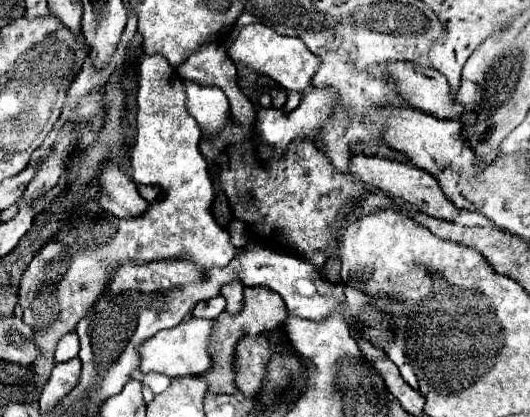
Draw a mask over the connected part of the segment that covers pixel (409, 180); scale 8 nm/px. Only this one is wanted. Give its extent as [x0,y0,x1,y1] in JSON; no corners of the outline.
[349,156,457,220]

